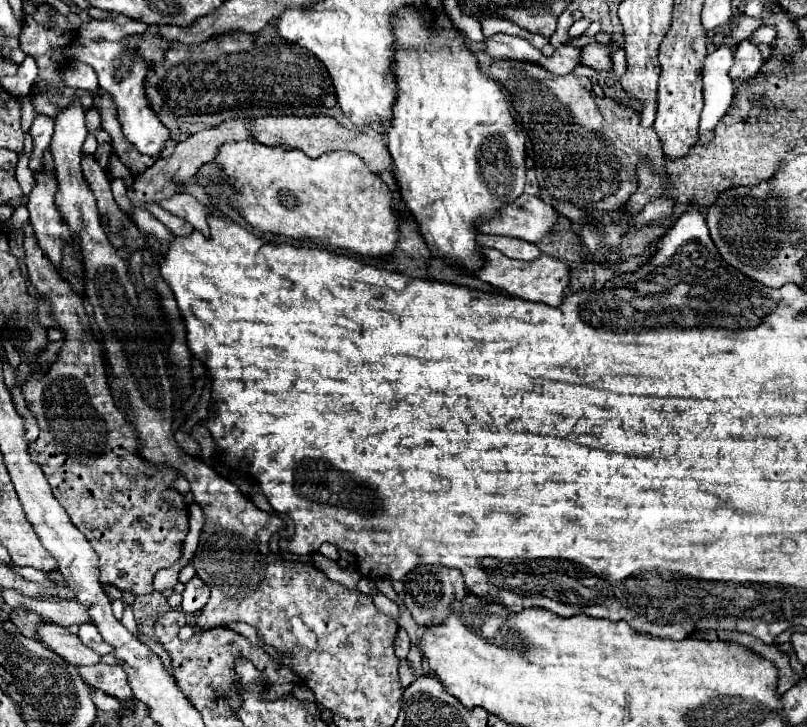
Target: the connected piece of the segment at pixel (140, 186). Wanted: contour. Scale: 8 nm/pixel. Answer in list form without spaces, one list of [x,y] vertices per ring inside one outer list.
[[[227,119],[217,127],[209,127],[205,131],[199,131],[195,135],[189,135],[185,141],[177,143],[175,153],[169,159],[161,159],[157,161],[157,165],[153,165],[153,169],[149,169],[143,177],[135,179],[135,187],[133,191],[127,191],[129,199],[133,201],[135,207],[143,207],[145,201],[155,201],[159,203],[165,197],[173,195],[173,189],[177,189],[179,183],[185,183],[191,175],[197,173],[197,169],[205,163],[211,163],[215,159],[215,153],[219,149],[219,145],[223,145],[225,141],[243,141],[243,139],[251,139],[253,137],[253,127],[251,127],[251,119]]]

